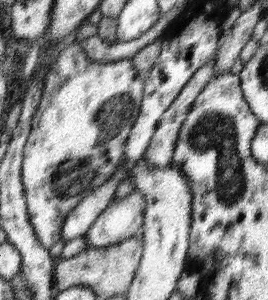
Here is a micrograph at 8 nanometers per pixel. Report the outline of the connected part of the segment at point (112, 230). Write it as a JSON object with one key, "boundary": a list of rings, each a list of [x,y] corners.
{"boundary":[[[136,189],[112,201],[91,225],[85,240],[89,248],[105,247],[132,237],[142,226],[146,199]]]}

